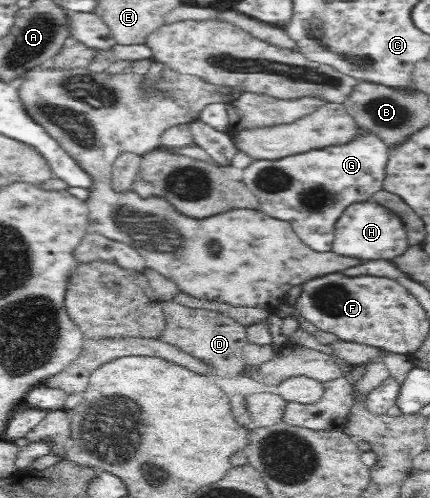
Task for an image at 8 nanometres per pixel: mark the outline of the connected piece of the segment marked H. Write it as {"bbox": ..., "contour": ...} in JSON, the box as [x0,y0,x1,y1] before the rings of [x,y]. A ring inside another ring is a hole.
{"bbox":[332,201,411,260],"contour":[[[375,201],[361,203],[351,203],[345,207],[337,223],[335,223],[335,233],[332,251],[343,257],[366,260],[387,259],[403,255],[411,245],[409,245],[408,232],[401,217]]]}

